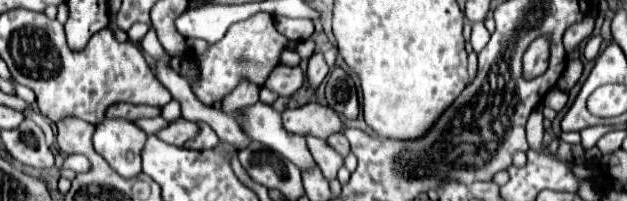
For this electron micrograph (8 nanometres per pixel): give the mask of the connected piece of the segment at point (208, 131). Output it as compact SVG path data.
M198 124L200 132L194 140L188 140L184 147L194 150L212 149L218 144L218 136L212 132L212 128L208 124Z

